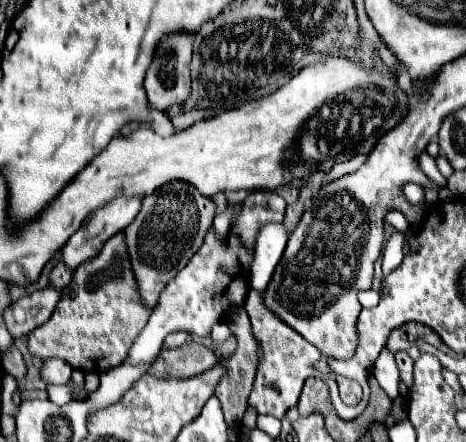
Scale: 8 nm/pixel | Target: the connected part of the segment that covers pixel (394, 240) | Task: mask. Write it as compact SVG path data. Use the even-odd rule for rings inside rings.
M396 230L386 244L383 251L382 273L386 277L392 270L397 268L402 260L402 246L404 241L404 232Z

